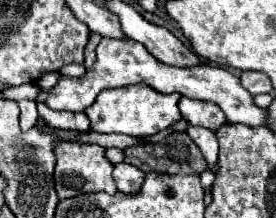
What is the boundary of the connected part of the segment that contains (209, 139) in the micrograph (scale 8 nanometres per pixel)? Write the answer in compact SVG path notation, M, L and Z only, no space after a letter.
M190 126L186 130L186 134L202 150L204 160L208 162L208 170L212 170L216 166L216 160L218 160L218 140L216 140L216 134L212 130L200 128L200 126Z

